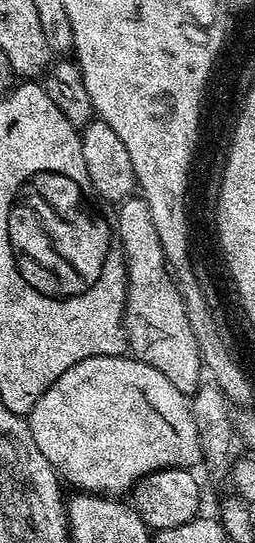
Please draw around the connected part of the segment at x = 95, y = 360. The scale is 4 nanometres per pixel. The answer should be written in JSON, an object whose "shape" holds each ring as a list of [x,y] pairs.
{"shape":[[[119,355],[117,357],[97,356],[87,360],[78,361],[68,372],[65,372],[46,390],[41,399],[34,405],[27,416],[30,431],[37,443],[41,454],[49,460],[56,473],[67,483],[75,486],[74,489],[82,493],[101,494],[104,496],[119,496],[119,493],[134,487],[135,483],[153,471],[165,469],[192,469],[196,463],[202,461],[203,449],[200,446],[200,437],[197,434],[196,422],[192,418],[191,407],[188,397],[172,383],[157,368],[147,365],[143,361],[133,357]]]}

